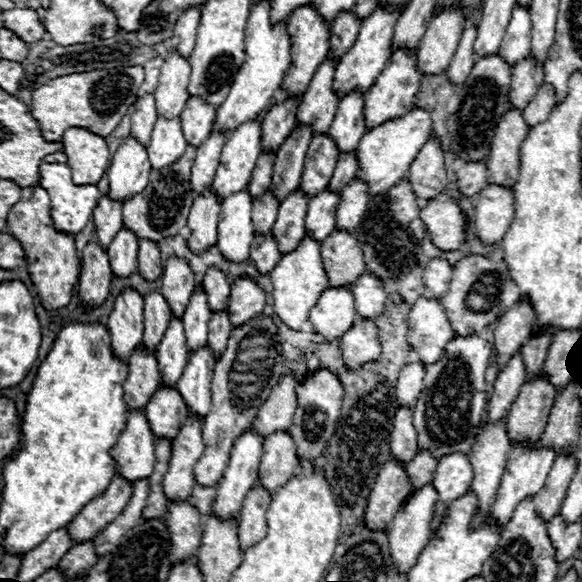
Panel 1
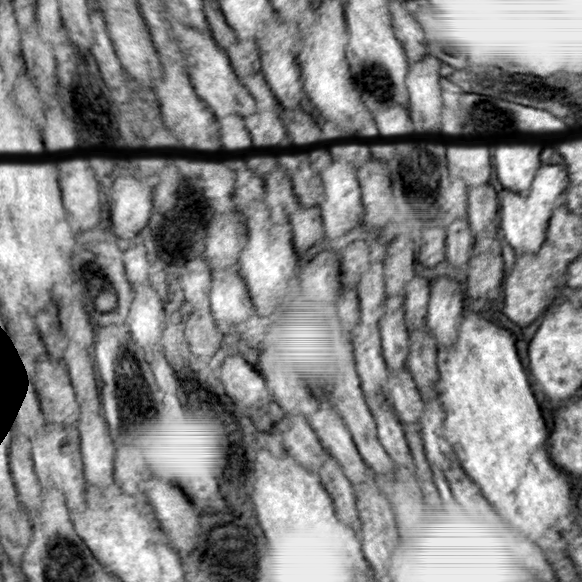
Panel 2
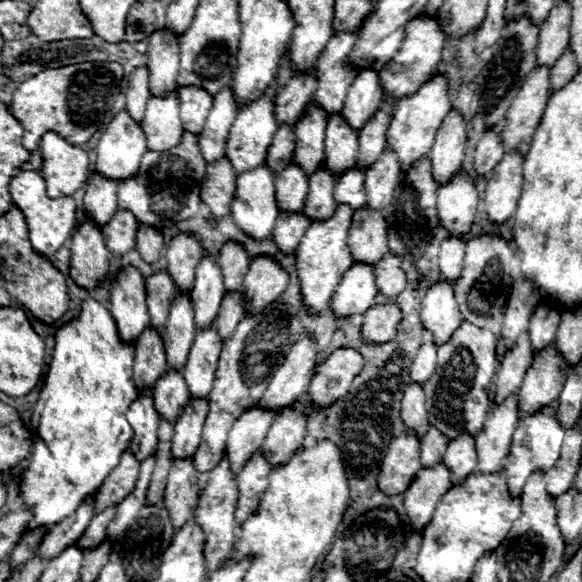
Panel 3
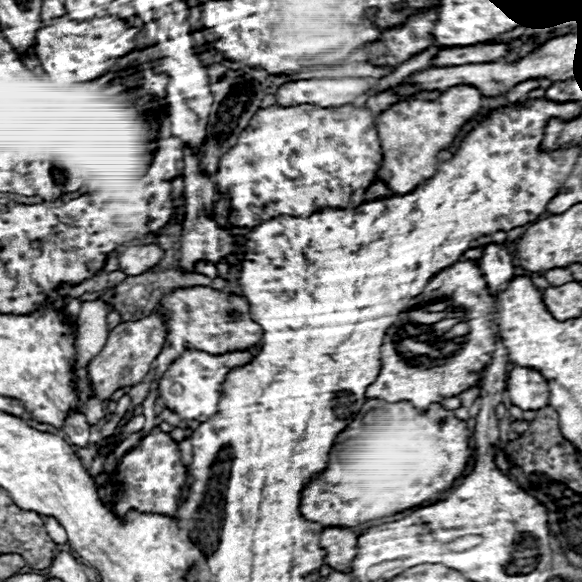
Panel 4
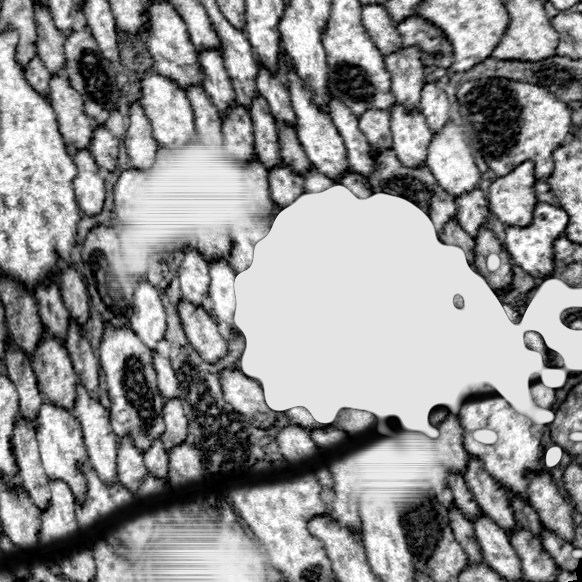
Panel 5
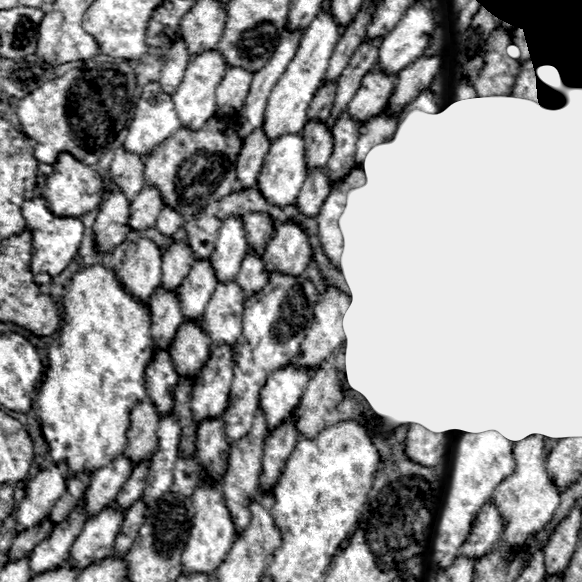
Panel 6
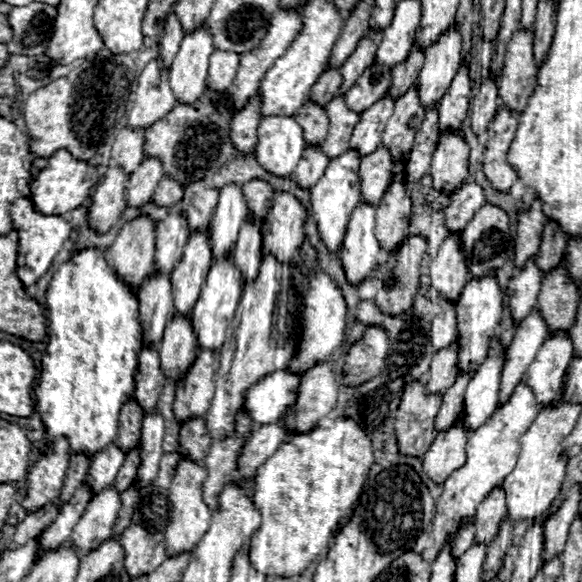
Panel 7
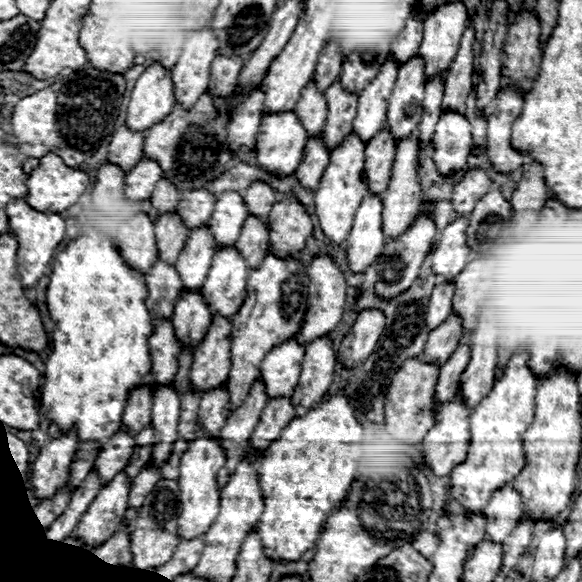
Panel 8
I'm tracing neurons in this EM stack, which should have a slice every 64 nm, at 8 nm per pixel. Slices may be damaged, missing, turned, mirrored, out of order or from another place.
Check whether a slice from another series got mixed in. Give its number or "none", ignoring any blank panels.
4

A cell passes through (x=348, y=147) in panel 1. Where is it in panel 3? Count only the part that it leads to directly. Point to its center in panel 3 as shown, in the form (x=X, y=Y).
(x=365, y=94)

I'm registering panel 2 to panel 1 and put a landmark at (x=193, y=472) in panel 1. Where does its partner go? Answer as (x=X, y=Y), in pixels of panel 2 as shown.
(x=394, y=466)

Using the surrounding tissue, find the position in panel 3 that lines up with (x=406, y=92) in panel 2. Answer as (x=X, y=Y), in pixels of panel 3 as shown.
(x=178, y=76)

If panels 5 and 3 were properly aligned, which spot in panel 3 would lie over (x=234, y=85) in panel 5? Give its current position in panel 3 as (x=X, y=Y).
(x=349, y=81)

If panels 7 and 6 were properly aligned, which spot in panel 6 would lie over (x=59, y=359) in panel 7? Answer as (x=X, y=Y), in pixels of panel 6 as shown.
(x=68, y=355)

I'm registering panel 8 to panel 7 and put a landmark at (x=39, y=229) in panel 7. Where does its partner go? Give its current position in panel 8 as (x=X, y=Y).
(x=39, y=223)

